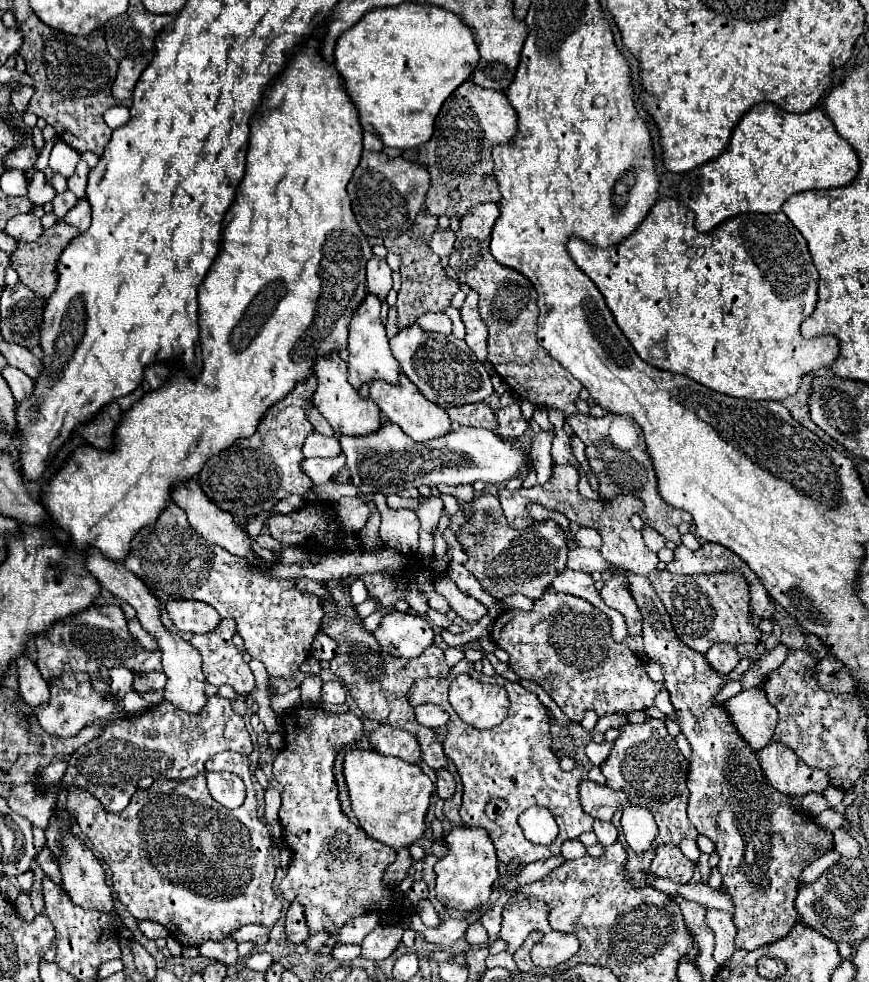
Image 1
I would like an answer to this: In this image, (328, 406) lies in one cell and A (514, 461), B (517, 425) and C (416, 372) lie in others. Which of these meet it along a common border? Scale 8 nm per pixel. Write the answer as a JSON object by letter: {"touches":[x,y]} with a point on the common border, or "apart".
{"A":{"touches":[364,434]},"B":"apart","C":"apart"}

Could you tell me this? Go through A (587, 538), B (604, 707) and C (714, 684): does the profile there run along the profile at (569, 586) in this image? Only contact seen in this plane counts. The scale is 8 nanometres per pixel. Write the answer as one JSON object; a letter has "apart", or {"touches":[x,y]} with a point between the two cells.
{"A":"apart","B":{"touches":[584,600]},"C":{"touches":[578,570]}}

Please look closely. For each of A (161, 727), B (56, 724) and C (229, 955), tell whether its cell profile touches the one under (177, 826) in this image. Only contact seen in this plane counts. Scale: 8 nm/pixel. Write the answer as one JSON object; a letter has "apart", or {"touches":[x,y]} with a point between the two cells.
{"A":{"touches":[100,801]},"B":"apart","C":{"touches":[214,941]}}

